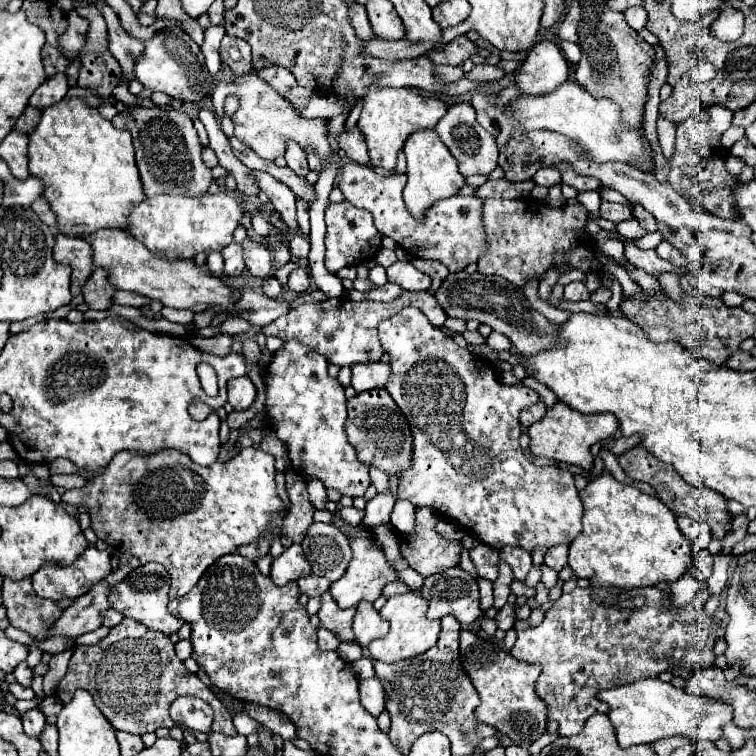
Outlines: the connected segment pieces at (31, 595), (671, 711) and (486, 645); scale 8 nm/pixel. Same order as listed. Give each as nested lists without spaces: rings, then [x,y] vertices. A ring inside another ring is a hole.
[[[4,579],[2,595],[10,625],[30,633],[32,639],[46,639],[48,629],[62,615],[60,607],[54,601],[42,599],[34,593],[30,579],[22,581]]]
[[[640,679],[632,685],[606,689],[598,693],[598,699],[610,705],[608,717],[612,719],[622,749],[642,743],[654,743],[666,737],[688,737],[690,741],[718,741],[722,739],[722,725],[732,721],[732,707],[724,701],[704,695],[690,695],[684,689],[672,687],[660,679]]]
[[[470,631],[460,633],[460,657],[482,699],[480,707],[476,709],[478,721],[496,727],[498,733],[508,735],[520,747],[530,747],[530,743],[546,733],[548,705],[538,697],[534,689],[536,679],[542,671],[540,665],[530,665],[526,661],[514,659],[510,653]]]

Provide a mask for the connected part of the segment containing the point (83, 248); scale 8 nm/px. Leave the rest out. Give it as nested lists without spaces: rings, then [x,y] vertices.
[[[62,233],[56,235],[56,245],[54,245],[54,259],[58,263],[70,265],[72,267],[72,295],[80,295],[84,283],[88,277],[94,273],[94,263],[92,263],[92,247],[86,239],[76,239],[76,237],[66,237]]]

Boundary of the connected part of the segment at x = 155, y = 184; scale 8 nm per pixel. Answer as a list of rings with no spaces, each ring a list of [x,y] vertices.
[[[126,109],[112,119],[114,127],[128,127],[132,133],[136,163],[142,177],[144,193],[148,197],[168,193],[168,195],[184,195],[184,197],[200,197],[206,193],[212,183],[212,171],[204,165],[200,153],[202,145],[198,141],[192,119],[184,111],[174,109]]]

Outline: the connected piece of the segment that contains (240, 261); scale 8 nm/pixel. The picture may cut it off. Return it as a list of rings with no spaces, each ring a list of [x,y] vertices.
[[[232,243],[222,251],[224,257],[224,275],[238,277],[244,271],[244,257],[242,257],[242,245]]]

